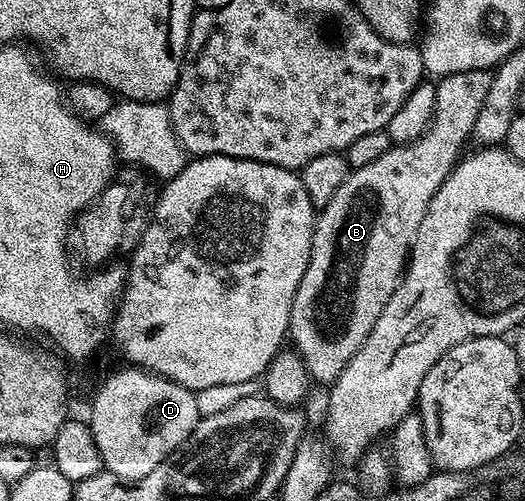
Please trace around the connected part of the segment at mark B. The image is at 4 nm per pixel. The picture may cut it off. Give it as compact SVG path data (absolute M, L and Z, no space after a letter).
M485 68L481 70L465 70L461 74L449 74L442 77L435 84L435 105L433 106L431 121L425 131L413 142L392 146L388 152L381 154L381 158L377 158L377 162L354 169L351 175L348 176L347 181L341 186L341 190L337 190L337 194L333 194L333 198L329 198L327 205L318 213L309 266L305 266L305 278L301 278L301 286L297 286L297 294L293 298L293 310L287 327L290 343L295 343L292 344L294 351L298 352L305 362L307 372L316 385L330 386L334 384L335 379L341 374L341 370L345 370L345 366L353 358L353 354L357 354L357 350L361 350L365 338L369 338L369 330L373 330L373 322L377 322L377 318L381 318L381 310L385 310L389 298L395 293L395 287L398 286L406 269L411 244L415 241L415 235L421 226L421 218L425 218L425 214L429 210L429 202L433 198L433 194L437 194L437 190L443 185L445 178L464 155L463 143L468 143L471 137L473 122L477 122L477 114L485 102L485 97L489 94L491 78L492 73Z

